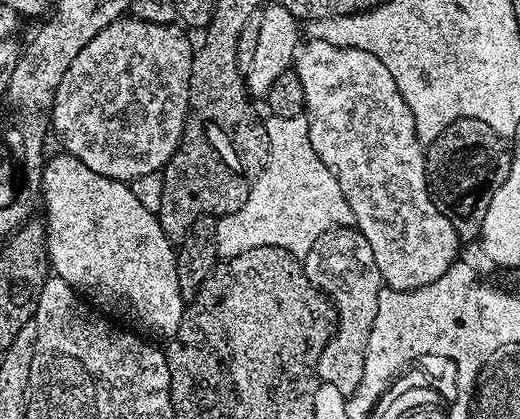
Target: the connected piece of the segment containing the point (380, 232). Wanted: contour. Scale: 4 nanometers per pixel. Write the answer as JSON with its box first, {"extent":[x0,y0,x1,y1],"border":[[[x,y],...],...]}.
{"extent":[295,40,463,290],"border":[[[309,40],[297,51],[295,69],[299,80],[303,80],[311,146],[323,164],[327,164],[335,180],[339,180],[356,229],[367,236],[367,244],[371,244],[371,252],[375,252],[382,283],[392,290],[418,290],[439,280],[439,276],[458,261],[457,253],[463,239],[451,220],[439,212],[429,194],[429,181],[425,175],[426,147],[417,138],[415,116],[399,90],[395,76],[387,70],[387,64],[383,64],[379,56],[354,46]]]}

